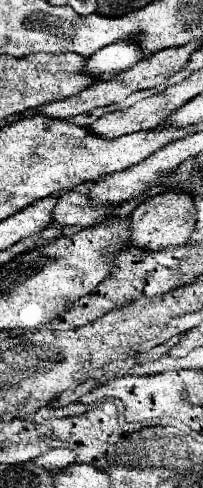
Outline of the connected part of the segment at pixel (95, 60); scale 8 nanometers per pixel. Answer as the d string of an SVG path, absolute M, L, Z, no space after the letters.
M118 40L116 44L108 44L108 48L100 48L96 54L90 56L88 72L96 72L96 76L100 74L98 78L110 78L112 74L118 74L134 66L140 58L142 54L140 48L136 48L136 44L124 44L122 40Z

